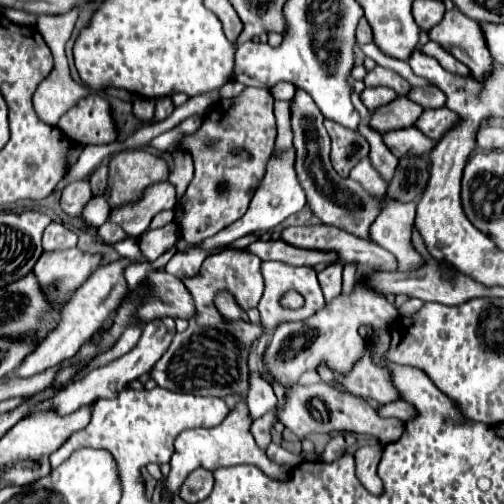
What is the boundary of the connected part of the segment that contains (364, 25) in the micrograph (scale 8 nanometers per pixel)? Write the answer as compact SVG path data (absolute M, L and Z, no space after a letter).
M362 18L362 20L360 20L360 24L358 24L358 30L356 30L356 32L358 32L358 34L356 34L358 44L370 44L370 42L374 42L372 28L370 28L370 24L368 24L368 20L366 20L366 18Z

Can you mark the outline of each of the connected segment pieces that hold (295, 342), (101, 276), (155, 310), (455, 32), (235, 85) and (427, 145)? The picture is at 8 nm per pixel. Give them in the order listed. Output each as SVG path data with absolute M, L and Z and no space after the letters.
M356 284L354 294L334 298L324 310L316 312L308 320L278 324L266 352L262 354L262 372L284 388L296 384L306 370L318 372L320 366L326 366L338 376L346 376L366 354L366 342L358 334L358 328L362 324L370 328L386 328L396 318L398 310L386 298L378 296L370 288L364 288L362 284Z
M120 258L116 262L110 262L106 266L100 266L72 296L72 300L62 308L62 318L56 326L54 332L50 332L36 348L36 352L32 352L32 356L28 356L28 360L24 360L24 364L16 370L16 376L32 376L36 372L42 372L44 368L50 368L52 364L58 364L60 360L66 360L70 356L76 354L76 348L80 348L80 344L84 344L84 340L88 340L88 336L94 336L102 324L108 320L108 316L112 312L116 312L116 308L120 306L120 302L124 300L126 292L128 292L128 282L124 278L124 270L126 266L134 264L128 258Z
M158 270L148 274L148 282L152 284L152 296L140 308L140 320L150 322L154 318L192 318L196 314L194 298L176 276L166 270Z
M458 8L446 12L444 20L430 30L430 40L438 42L462 64L472 68L472 76L478 82L484 82L486 74L496 68L480 22L468 18Z
M230 81L220 89L220 98L234 98L238 96L245 86L237 81Z
M414 126L402 128L402 130L390 130L388 134L384 134L384 142L398 158L424 156L424 154L430 154L432 148L436 146L436 140L428 138L424 132L420 132Z

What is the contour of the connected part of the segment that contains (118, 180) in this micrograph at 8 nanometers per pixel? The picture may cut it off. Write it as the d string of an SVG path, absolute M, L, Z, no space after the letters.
M126 150L114 154L108 170L108 188L104 196L110 206L136 200L148 184L166 180L170 176L166 160L144 150Z

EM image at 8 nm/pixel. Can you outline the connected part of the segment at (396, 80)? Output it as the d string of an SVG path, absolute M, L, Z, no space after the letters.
M376 66L374 70L370 70L364 78L364 84L366 84L366 88L376 88L376 86L394 88L398 92L398 96L408 96L408 92L412 90L412 86L400 74L396 74L394 70L382 68L382 66Z

